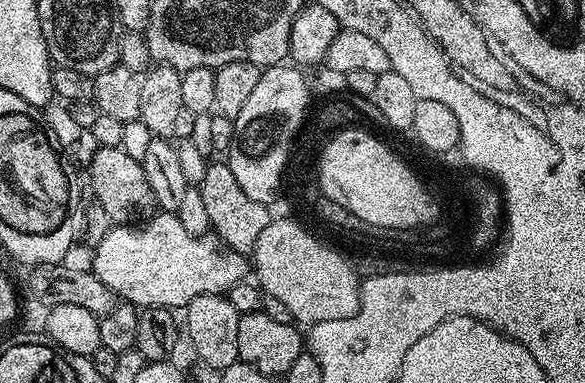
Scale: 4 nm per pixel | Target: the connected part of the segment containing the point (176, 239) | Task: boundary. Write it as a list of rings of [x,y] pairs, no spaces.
[[[157,212],[141,224],[117,224],[101,238],[97,251],[93,254],[91,269],[93,274],[117,294],[118,299],[138,308],[146,306],[164,306],[166,308],[184,308],[195,296],[204,294],[225,294],[240,282],[246,281],[251,270],[251,262],[238,250],[231,250],[216,236],[198,236],[192,234],[177,218],[176,213]]]

